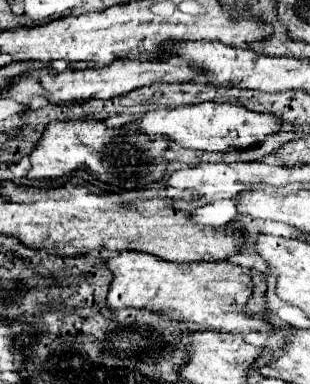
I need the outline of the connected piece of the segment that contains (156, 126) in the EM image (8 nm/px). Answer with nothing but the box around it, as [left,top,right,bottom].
[126,103,282,153]

